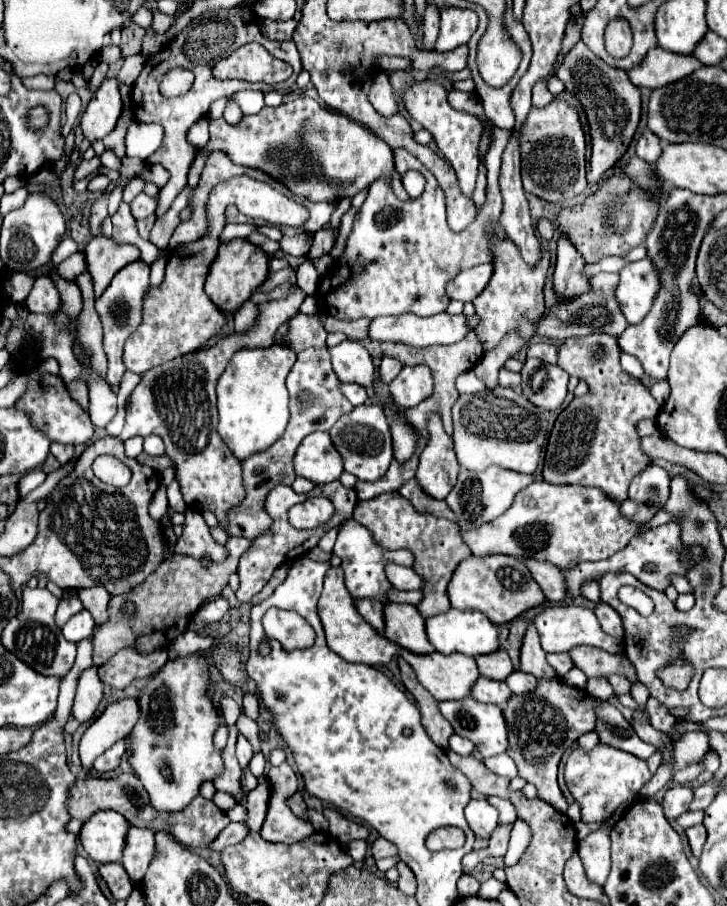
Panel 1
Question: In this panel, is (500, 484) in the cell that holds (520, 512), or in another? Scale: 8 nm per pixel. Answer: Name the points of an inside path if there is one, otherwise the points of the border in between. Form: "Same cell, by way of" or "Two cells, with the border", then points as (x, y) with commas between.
Two cells, with the border (467, 532), (497, 520), (505, 511), (509, 510), (509, 507), (513, 506), (515, 497), (523, 489), (532, 485), (534, 480)

